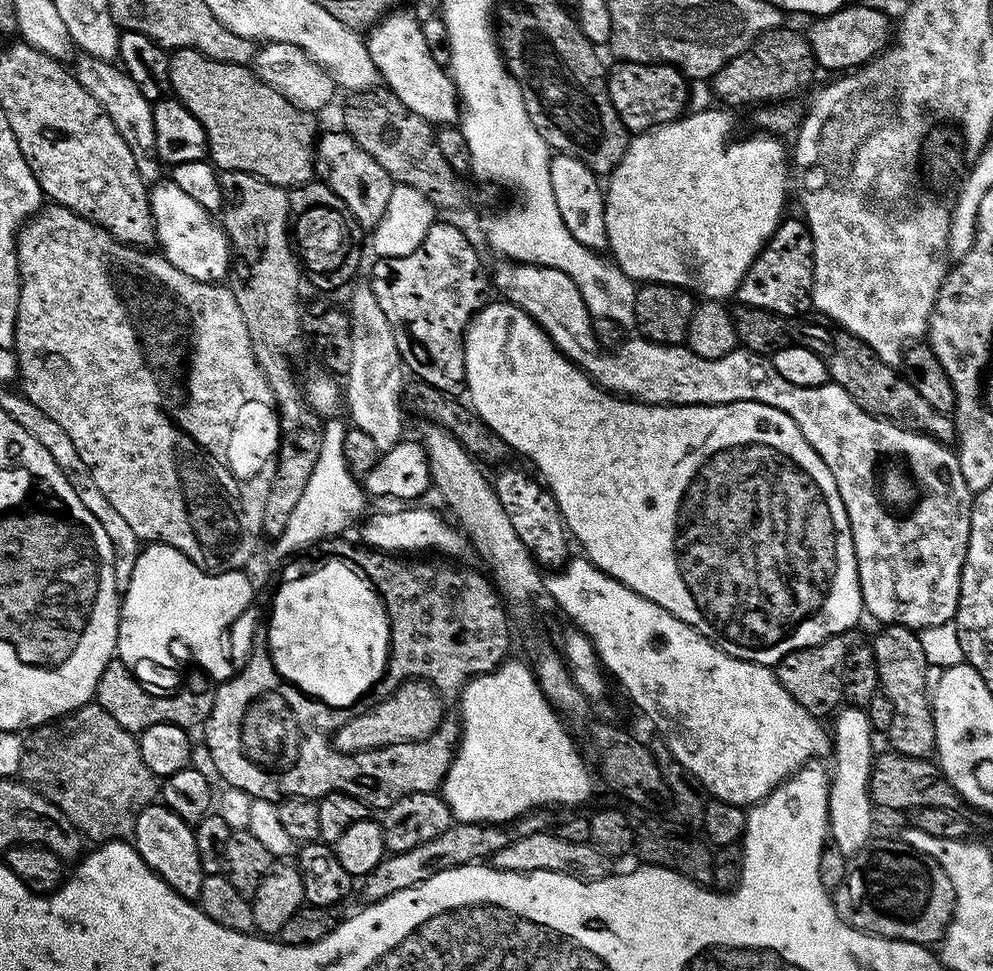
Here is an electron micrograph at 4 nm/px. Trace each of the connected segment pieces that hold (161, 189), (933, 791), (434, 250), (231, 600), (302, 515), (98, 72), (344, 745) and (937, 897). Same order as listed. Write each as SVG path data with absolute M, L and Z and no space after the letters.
M162 180L149 189L151 216L155 220L156 241L161 255L172 266L177 266L184 274L189 274L196 281L217 283L223 281L232 258L232 247L223 227L211 213L198 205L190 194L183 193L178 184L171 180Z
M885 750L877 755L872 762L872 773L868 779L868 794L877 809L889 808L892 812L906 810L913 812L917 808L934 806L935 809L961 809L962 801L948 781L939 778L934 766L927 759L912 759L897 752Z
M437 222L430 226L426 238L414 250L414 254L406 254L402 258L379 257L372 268L370 287L378 306L382 306L382 314L386 314L386 322L390 322L390 330L394 334L394 342L398 346L403 367L417 377L417 381L434 386L439 392L456 398L465 391L464 375L464 337L472 317L484 307L486 297L483 292L490 288L490 276L484 273L484 264L476 253L468 236L456 224Z
M165 544L141 547L138 562L134 562L134 574L130 574L130 586L122 594L115 655L141 684L152 690L168 690L173 687L172 643L181 640L192 651L193 658L213 676L213 681L228 680L234 674L234 667L232 668L232 660L228 657L224 639L227 638L232 623L252 604L252 580L246 573L247 571L237 570L209 574L190 562L190 558Z
M332 418L323 425L320 438L320 453L314 466L314 474L310 474L310 482L306 482L306 490L294 506L294 514L290 514L290 522L286 522L286 530L275 537L272 556L276 562L283 561L286 554L307 544L317 544L319 540L339 537L356 519L359 521L365 515L364 500L366 493L361 481L352 475L348 469L346 458L342 454L342 442L346 424L340 418Z
M79 57L79 62L74 67L74 75L82 85L102 106L102 110L114 122L118 134L122 134L122 142L130 146L130 154L134 154L134 162L138 166L138 174L146 182L156 182L161 179L162 165L156 158L154 146L154 114L152 113L153 101L148 100L119 65L96 57Z
M406 680L389 694L380 704L350 718L334 737L337 752L369 752L411 740L424 740L445 720L445 701L427 680Z
M873 838L849 859L846 878L842 878L840 885L834 889L834 903L837 914L859 932L932 946L943 940L944 931L948 929L948 923L952 920L956 899L954 886L950 886L946 870L942 870L940 863L932 856L914 850L900 838L896 840Z

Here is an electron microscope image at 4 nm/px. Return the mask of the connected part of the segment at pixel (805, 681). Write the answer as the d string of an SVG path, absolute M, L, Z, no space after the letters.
M840 633L819 644L812 644L792 651L779 661L775 667L776 677L783 688L811 716L825 718L843 701L841 694L842 676L846 654L854 646L851 633Z

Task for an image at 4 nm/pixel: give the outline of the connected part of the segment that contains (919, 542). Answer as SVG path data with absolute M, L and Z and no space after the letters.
M500 262L500 265L496 268L496 276L494 272L494 288L497 288L500 292L504 292L503 299L507 303L518 306L523 312L533 316L539 328L552 339L552 345L565 358L571 360L581 372L588 375L598 387L603 388L605 392L611 392L617 397L634 400L641 404L729 404L730 402L762 402L766 406L770 406L774 410L782 410L782 414L794 418L794 426L798 426L798 430L802 430L802 438L806 438L806 442L810 442L810 446L814 446L818 458L822 458L822 462L826 462L830 474L834 474L834 482L838 486L838 494L842 498L842 506L846 506L848 525L852 531L852 541L854 542L854 550L856 551L858 582L860 583L864 612L867 615L872 615L876 620L881 620L879 622L881 625L901 624L913 630L942 626L943 623L948 621L955 621L956 611L958 610L958 598L960 597L960 575L962 574L962 566L964 565L966 550L970 542L970 518L972 517L974 494L966 486L966 478L962 478L962 470L960 469L960 463L958 462L955 451L950 450L947 443L935 440L932 436L924 436L921 432L911 432L908 428L901 428L899 424L893 424L891 420L884 420L880 416L870 415L866 410L862 410L857 406L856 400L850 398L850 394L846 394L846 390L837 384L825 382L818 386L810 386L809 388L794 386L794 382L786 382L786 378L782 378L782 374L778 374L778 370L772 365L769 357L762 356L758 352L735 350L726 354L725 357L711 360L710 358L702 358L698 354L692 353L687 346L653 344L652 341L643 338L635 338L636 340L632 340L632 338L625 339L623 344L611 350L601 348L592 329L593 315L588 311L586 302L582 302L582 294L578 290L578 286L574 286L572 279L566 274L562 274L562 270L554 270L553 268L538 266L537 264Z

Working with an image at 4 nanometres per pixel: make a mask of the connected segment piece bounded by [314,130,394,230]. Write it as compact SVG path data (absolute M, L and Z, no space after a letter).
M337 130L328 132L325 136L323 133L317 139L314 172L330 186L330 190L334 190L334 194L338 194L338 198L342 198L342 202L346 202L346 206L350 206L350 214L354 214L361 228L371 230L378 226L378 222L382 222L382 214L386 214L386 206L390 206L394 181L347 132Z

